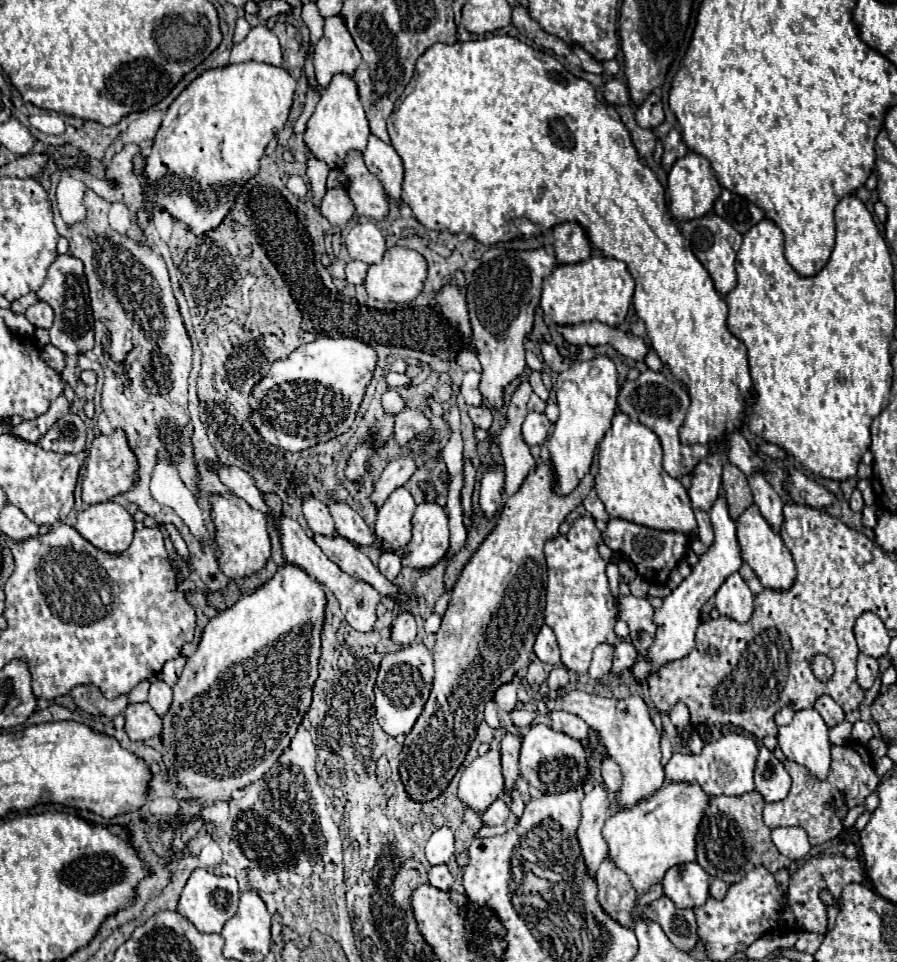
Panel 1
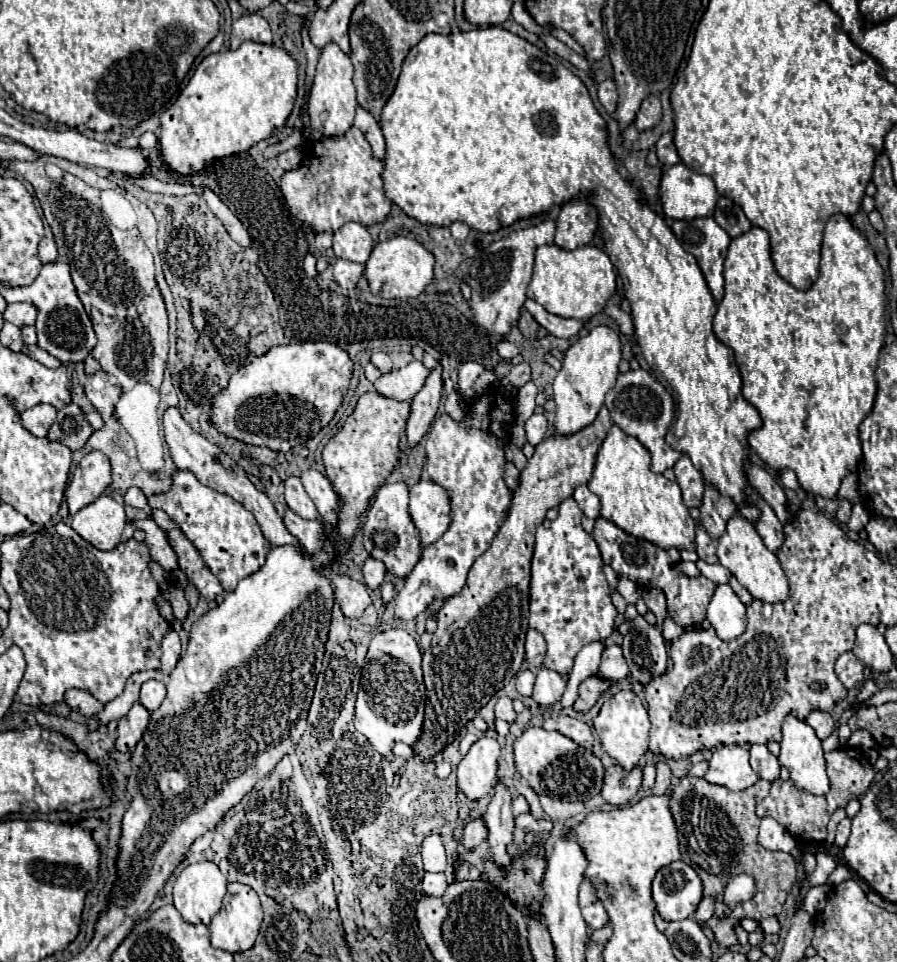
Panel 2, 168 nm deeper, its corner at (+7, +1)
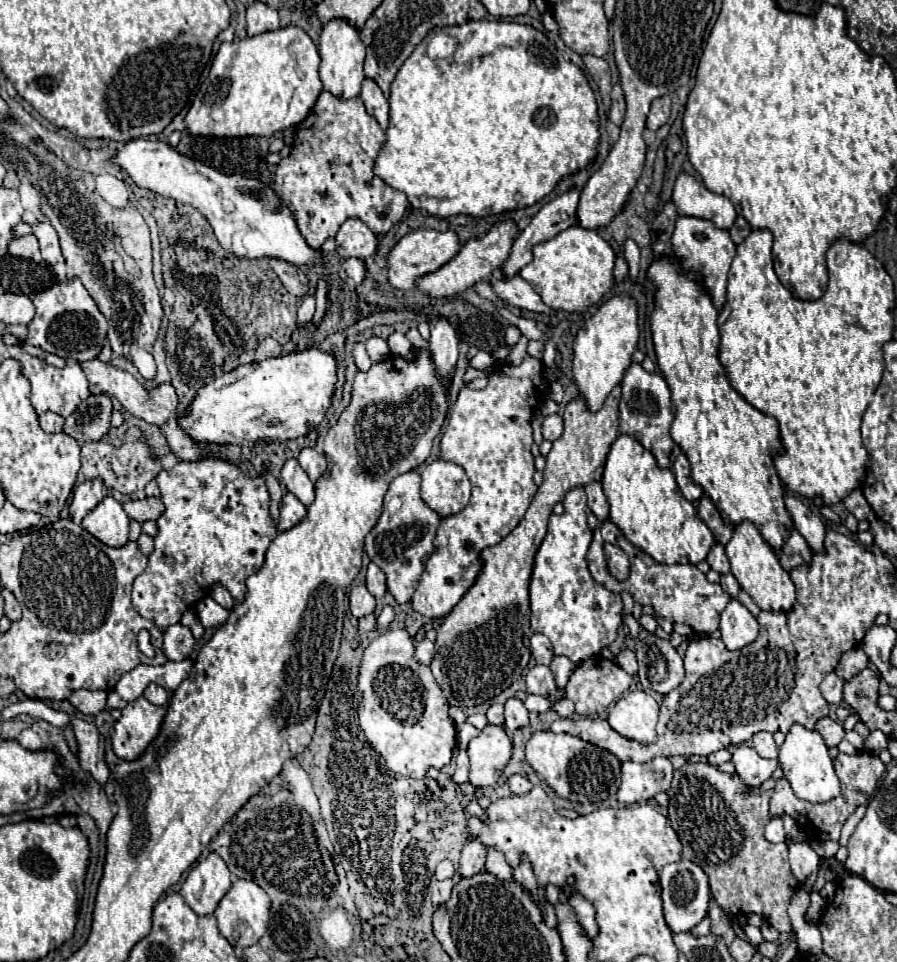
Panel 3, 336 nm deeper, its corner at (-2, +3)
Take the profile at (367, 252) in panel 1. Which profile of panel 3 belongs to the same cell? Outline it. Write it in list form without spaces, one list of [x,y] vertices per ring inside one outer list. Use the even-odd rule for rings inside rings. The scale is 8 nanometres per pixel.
[[[346,219],[336,233],[336,251],[340,257],[368,259],[376,253],[378,237],[360,219]]]

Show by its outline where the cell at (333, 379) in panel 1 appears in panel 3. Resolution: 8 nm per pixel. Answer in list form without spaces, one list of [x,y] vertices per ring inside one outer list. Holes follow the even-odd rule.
[[[320,347],[240,365],[210,385],[204,385],[188,413],[180,417],[180,425],[194,441],[206,445],[250,445],[256,441],[284,443],[306,437],[324,421],[328,409],[332,407],[334,387],[338,381],[336,367],[338,361],[334,355],[322,351]]]

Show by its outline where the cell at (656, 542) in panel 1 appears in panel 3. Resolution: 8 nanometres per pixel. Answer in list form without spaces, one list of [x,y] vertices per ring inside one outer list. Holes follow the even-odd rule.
[[[602,521],[602,525],[594,531],[594,541],[592,541],[592,555],[588,555],[590,561],[600,561],[604,559],[602,555],[602,543],[612,543],[616,547],[620,547],[628,559],[630,559],[630,575],[626,581],[618,581],[606,567],[606,563],[590,563],[590,573],[594,573],[596,581],[602,581],[602,585],[606,585],[610,591],[620,593],[620,591],[628,591],[632,593],[634,601],[642,603],[642,605],[654,605],[656,617],[666,617],[670,621],[678,621],[678,623],[686,623],[690,625],[696,633],[712,633],[718,629],[718,621],[720,621],[720,613],[726,607],[726,603],[732,599],[722,587],[720,583],[710,583],[706,579],[706,575],[696,567],[696,565],[664,565],[658,563],[656,559],[652,559],[646,551],[638,549],[636,545],[632,545],[624,533],[610,521]]]

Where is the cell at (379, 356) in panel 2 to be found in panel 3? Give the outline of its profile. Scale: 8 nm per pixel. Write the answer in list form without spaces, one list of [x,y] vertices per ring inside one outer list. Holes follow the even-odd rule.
[[[370,337],[370,339],[366,341],[366,351],[368,351],[370,359],[376,361],[376,363],[392,357],[392,353],[390,353],[390,349],[388,349],[388,343],[386,343],[384,339],[380,339],[380,337]]]

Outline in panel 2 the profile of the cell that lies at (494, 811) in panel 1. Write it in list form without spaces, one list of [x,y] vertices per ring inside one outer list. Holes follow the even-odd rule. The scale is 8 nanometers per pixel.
[[[473,819],[467,823],[467,827],[463,829],[463,847],[467,851],[479,847],[483,841],[487,839],[487,827],[483,823],[483,819]]]

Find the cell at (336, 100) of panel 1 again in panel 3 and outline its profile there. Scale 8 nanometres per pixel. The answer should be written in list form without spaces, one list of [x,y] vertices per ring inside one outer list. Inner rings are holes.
[[[330,21],[330,25],[326,25],[322,29],[320,35],[320,45],[318,45],[318,53],[320,53],[320,79],[324,85],[324,91],[336,95],[338,99],[352,99],[360,95],[360,85],[364,81],[364,71],[362,71],[362,63],[364,63],[364,51],[366,47],[360,41],[358,31],[348,25],[346,21]]]

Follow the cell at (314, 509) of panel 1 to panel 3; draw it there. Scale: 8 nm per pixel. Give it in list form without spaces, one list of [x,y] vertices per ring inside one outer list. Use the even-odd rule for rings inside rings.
[[[288,459],[284,463],[282,481],[286,483],[286,489],[294,493],[304,505],[310,505],[314,501],[314,483],[306,477],[296,459]]]

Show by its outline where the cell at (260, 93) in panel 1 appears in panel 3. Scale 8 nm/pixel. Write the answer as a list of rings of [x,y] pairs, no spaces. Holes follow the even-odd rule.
[[[298,27],[222,43],[206,81],[184,117],[192,137],[264,137],[300,125],[322,93],[318,49]]]

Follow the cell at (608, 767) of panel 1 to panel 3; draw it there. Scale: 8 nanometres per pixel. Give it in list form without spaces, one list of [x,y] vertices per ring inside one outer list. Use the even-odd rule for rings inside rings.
[[[656,757],[650,763],[622,763],[622,783],[618,801],[632,805],[652,799],[658,791],[668,791],[672,781],[672,763],[668,757]]]

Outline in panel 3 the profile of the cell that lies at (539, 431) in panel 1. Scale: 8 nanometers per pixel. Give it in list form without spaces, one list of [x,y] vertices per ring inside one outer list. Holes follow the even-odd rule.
[[[548,415],[548,417],[544,417],[542,435],[548,441],[556,441],[562,435],[562,417],[560,415]]]

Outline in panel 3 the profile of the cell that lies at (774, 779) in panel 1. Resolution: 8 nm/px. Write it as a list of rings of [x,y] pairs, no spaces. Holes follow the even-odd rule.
[[[766,731],[762,733],[756,733],[752,737],[752,747],[756,749],[756,753],[760,757],[766,757],[766,759],[778,759],[778,745],[774,743],[774,737]]]

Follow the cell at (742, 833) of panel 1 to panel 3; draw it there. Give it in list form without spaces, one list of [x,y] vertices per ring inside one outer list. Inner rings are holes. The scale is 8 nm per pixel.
[[[686,763],[678,771],[674,771],[672,787],[668,789],[668,795],[670,795],[668,819],[684,845],[684,857],[694,861],[696,865],[702,865],[704,873],[710,879],[712,897],[726,915],[738,917],[738,915],[758,913],[780,933],[790,933],[790,919],[786,909],[788,909],[792,893],[798,889],[798,883],[794,881],[794,875],[790,873],[788,845],[768,843],[764,837],[764,827],[770,821],[768,803],[774,793],[774,785],[776,785],[776,779],[770,777],[758,789],[758,793],[750,793],[744,781],[736,773],[734,775],[722,773],[708,763]]]

